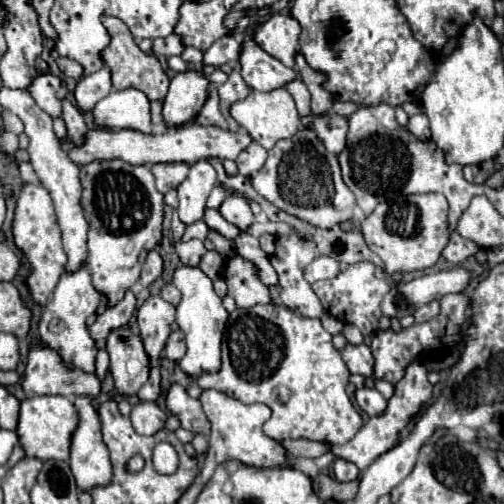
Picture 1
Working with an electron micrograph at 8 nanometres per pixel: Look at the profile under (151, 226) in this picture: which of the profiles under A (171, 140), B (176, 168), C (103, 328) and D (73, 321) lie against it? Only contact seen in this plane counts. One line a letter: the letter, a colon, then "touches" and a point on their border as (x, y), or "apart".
A: touches (113, 159)
B: touches (155, 181)
C: touches (122, 297)
D: touches (92, 280)

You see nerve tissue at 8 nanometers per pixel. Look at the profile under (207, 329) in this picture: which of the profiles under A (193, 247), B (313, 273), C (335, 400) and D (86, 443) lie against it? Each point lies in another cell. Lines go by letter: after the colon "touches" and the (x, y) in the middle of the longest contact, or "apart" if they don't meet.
A: touches (188, 264)
B: apart
C: touches (220, 351)
D: apart

